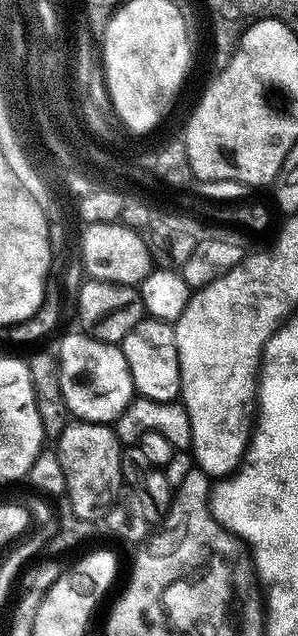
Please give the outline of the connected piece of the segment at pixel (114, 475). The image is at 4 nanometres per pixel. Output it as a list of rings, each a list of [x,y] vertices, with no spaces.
[[[72,420],[55,439],[54,449],[66,472],[67,505],[82,520],[99,523],[113,509],[112,501],[122,487],[122,447],[115,429],[102,422]]]

